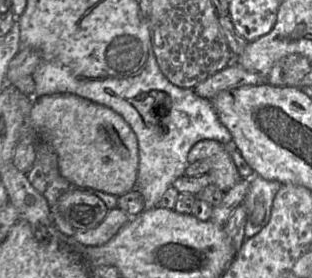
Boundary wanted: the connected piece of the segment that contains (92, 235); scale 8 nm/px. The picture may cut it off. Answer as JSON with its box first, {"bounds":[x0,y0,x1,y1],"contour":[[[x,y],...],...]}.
{"bounds":[73,207,130,246],"contour":[[[118,207],[111,209],[98,226],[87,231],[76,231],[73,238],[81,246],[102,246],[111,240],[130,218]]]}

